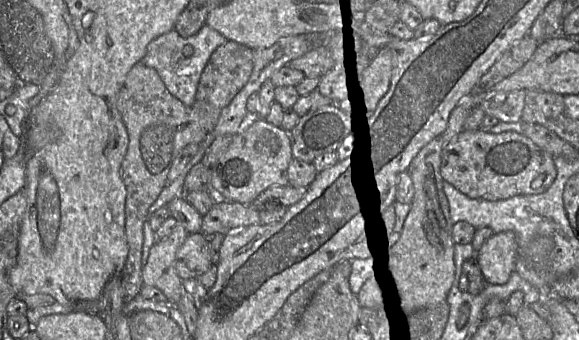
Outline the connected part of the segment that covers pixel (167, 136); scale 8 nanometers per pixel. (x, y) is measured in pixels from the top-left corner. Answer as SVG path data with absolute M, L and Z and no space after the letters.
M227 40L211 54L202 71L195 100L193 104L189 106L184 105L168 91L155 69L146 66L142 62L135 64L127 73L117 98L117 109L121 114L129 137L128 148L121 164L121 176L127 191L125 203L125 234L128 244L128 256L120 277L120 282L124 290L124 303L135 298L144 285L142 281L144 224L148 219L150 207L167 184L167 176L174 159L186 145L190 143L201 143L205 137L213 131L222 110L247 83L251 76L252 69L252 50L243 44Z

